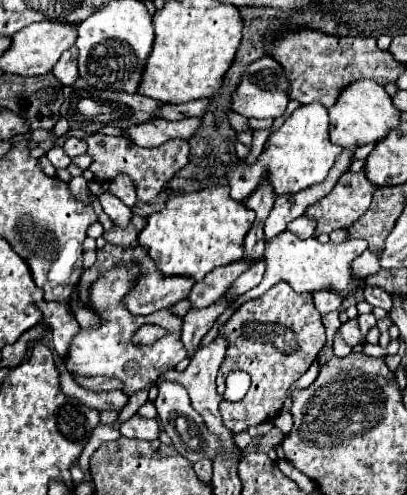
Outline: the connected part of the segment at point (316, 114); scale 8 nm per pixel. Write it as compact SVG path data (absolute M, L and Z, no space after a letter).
M321 103L301 105L275 133L269 135L265 149L261 151L255 165L247 165L245 159L239 159L237 165L233 165L225 173L225 177L229 179L229 187L231 187L231 197L235 201L245 203L249 199L249 195L255 191L257 183L261 183L261 177L269 179L275 195L303 191L315 183L321 183L327 177L327 173L333 167L335 157L339 153L341 153L341 147L337 147L329 141L327 109Z

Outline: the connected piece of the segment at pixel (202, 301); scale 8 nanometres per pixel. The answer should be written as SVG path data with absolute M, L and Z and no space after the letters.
M237 261L231 263L229 267L217 267L213 269L201 283L195 283L189 301L195 309L199 307L209 307L213 305L217 299L223 297L223 293L227 291L227 287L243 273L251 267L251 261Z

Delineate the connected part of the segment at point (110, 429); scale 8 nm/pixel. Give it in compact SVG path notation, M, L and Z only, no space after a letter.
M97 425L97 427L93 429L93 435L91 435L89 443L85 445L85 449L83 449L81 457L79 457L83 473L89 471L89 457L93 455L93 451L95 451L101 443L105 443L105 441L115 441L115 439L119 439L119 437L121 437L120 431L117 431L113 425Z

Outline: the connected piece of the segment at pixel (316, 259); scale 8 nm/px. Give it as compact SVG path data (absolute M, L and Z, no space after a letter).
M285 231L281 235L275 235L265 245L265 265L267 265L267 269L265 269L263 281L255 289L251 289L251 291L247 291L247 293L238 297L236 302L220 315L214 326L203 337L198 349L208 345L215 339L219 333L219 328L226 323L230 316L245 301L249 301L253 297L259 297L259 295L265 293L265 289L271 289L273 285L277 285L281 281L289 283L295 291L309 291L309 293L313 293L313 291L323 289L323 287L333 287L333 289L341 291L343 297L347 297L349 293L355 291L355 281L351 277L351 261L357 255L361 255L365 249L367 249L367 245L363 241L359 241L359 239L343 241L339 245L335 245L331 241L325 243L325 245L321 245L317 239L299 239L291 231Z

